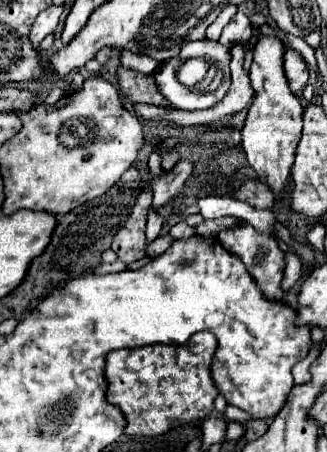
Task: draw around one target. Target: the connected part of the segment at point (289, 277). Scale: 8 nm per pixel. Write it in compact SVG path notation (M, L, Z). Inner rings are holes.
M286 252L286 270L282 280L282 290L290 290L302 276L302 264L300 258L294 252Z

